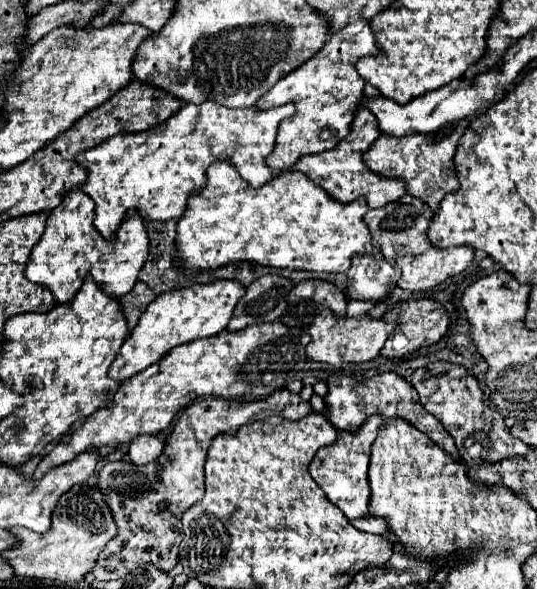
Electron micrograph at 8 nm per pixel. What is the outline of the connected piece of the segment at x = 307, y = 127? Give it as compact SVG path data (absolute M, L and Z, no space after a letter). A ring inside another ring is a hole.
M351 19L351 23L347 23L341 31L329 37L329 41L323 45L319 53L315 53L297 71L291 71L289 75L279 79L279 83L275 83L275 87L267 91L263 99L259 99L259 103L255 105L257 109L271 109L275 105L283 105L289 101L301 103L301 107L293 117L283 119L283 123L279 123L275 149L267 157L267 165L271 169L289 169L301 157L333 149L341 139L347 137L347 133L351 131L351 123L355 119L357 103L363 97L363 87L365 87L365 81L355 71L355 63L371 53L379 53L379 49L375 45L375 37L371 33L369 21ZM325 127L333 127L335 133L323 141L319 139L319 133Z

